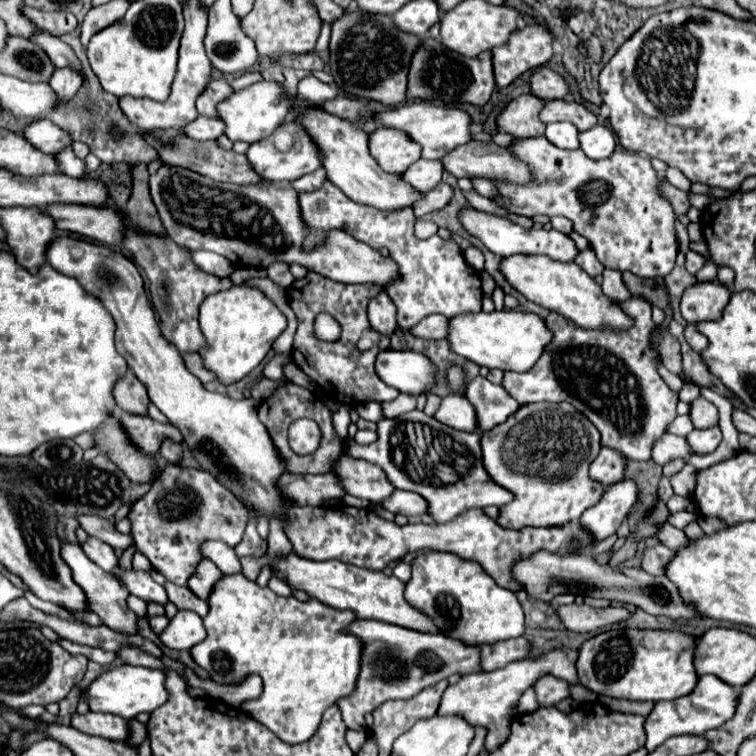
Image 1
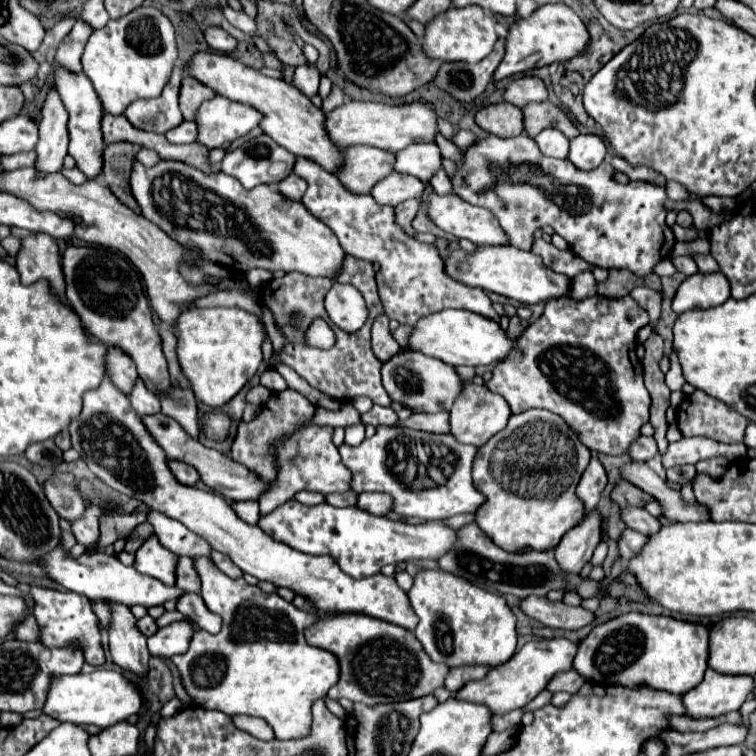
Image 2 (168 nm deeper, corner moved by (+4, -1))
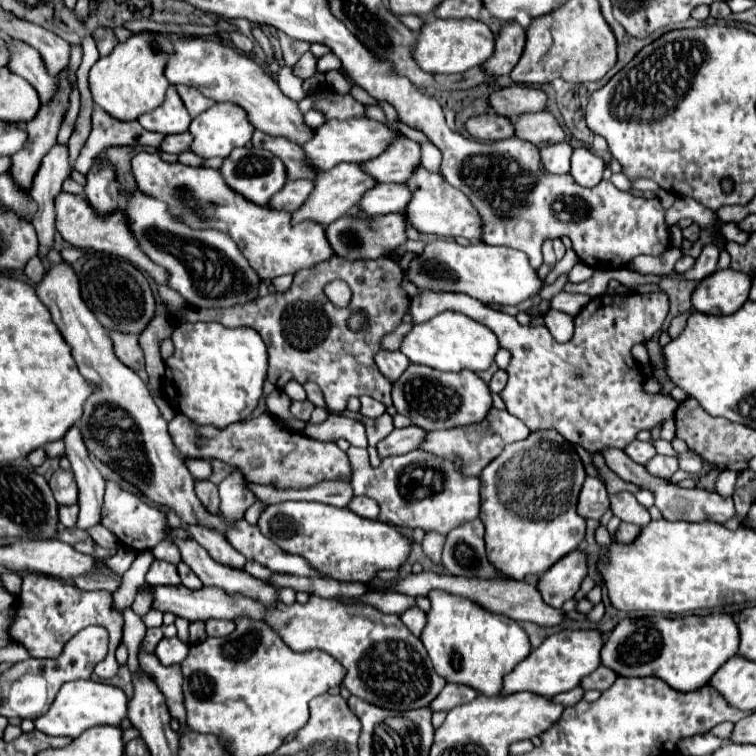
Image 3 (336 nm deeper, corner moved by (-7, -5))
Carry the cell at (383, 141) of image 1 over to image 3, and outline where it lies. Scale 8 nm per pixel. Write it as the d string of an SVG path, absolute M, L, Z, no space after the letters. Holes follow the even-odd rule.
M344 163L344 165L336 165L332 167L328 173L320 173L314 181L314 191L308 197L308 201L302 205L302 209L292 213L294 221L304 221L304 219L312 219L318 221L322 225L328 225L344 215L350 213L350 209L356 207L356 201L360 201L360 197L372 189L372 185L376 185L378 181L372 181L372 177L368 177L368 173L364 173L364 169L360 169L360 163Z

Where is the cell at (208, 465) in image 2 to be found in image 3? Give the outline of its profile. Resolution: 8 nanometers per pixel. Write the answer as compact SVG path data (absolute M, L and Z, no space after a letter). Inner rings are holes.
M184 459L184 461L194 479L210 479L212 477L212 461L208 461L208 459Z

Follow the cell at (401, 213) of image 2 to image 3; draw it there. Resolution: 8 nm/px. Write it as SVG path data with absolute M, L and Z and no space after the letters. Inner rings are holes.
M390 213L390 215L382 215L382 217L372 217L372 219L340 217L326 227L326 235L338 257L374 259L374 257L382 257L382 253L386 255L390 249L406 243L408 241L406 227L408 227L408 221L404 219L404 213Z

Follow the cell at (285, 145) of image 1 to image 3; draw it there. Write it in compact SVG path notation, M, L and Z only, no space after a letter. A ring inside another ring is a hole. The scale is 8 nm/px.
M250 145L250 147L234 149L232 155L228 155L224 159L222 177L234 191L242 193L244 197L248 197L250 201L254 201L258 205L266 205L272 199L272 195L276 195L284 187L286 169L284 169L284 163L280 161L280 157L276 157L272 151L256 149Z

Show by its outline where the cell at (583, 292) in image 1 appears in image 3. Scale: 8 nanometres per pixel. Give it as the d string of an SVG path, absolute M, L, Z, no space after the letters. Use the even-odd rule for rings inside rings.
M440 239L428 243L420 257L410 263L406 279L414 285L436 291L444 289L466 293L486 305L518 305L534 295L540 295L544 289L544 279L540 279L536 269L532 269L528 255L522 251L484 243L470 243L468 247L462 247L456 241Z

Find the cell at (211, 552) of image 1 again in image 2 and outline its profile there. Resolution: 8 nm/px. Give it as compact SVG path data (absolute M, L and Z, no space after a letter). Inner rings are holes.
M157 511L149 513L149 521L155 527L155 534L160 544L165 549L169 549L171 553L175 553L175 555L189 555L189 557L193 557L193 553L205 553L209 557L209 553L211 553L209 543L203 537L199 537L197 533L189 531L179 521L167 519L165 515L161 515Z

